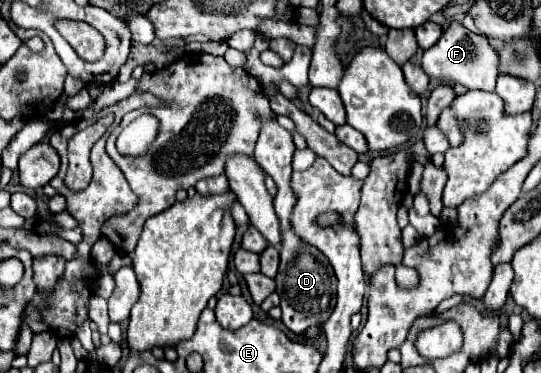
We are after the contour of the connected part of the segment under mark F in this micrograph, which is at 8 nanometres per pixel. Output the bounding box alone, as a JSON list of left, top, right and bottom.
[422,23,498,91]

